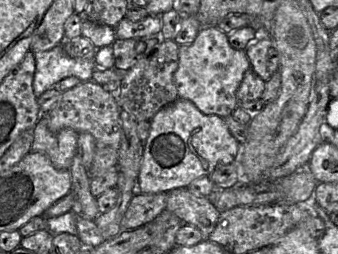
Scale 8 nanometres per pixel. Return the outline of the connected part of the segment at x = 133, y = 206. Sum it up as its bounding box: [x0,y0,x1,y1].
[123,193,167,230]

